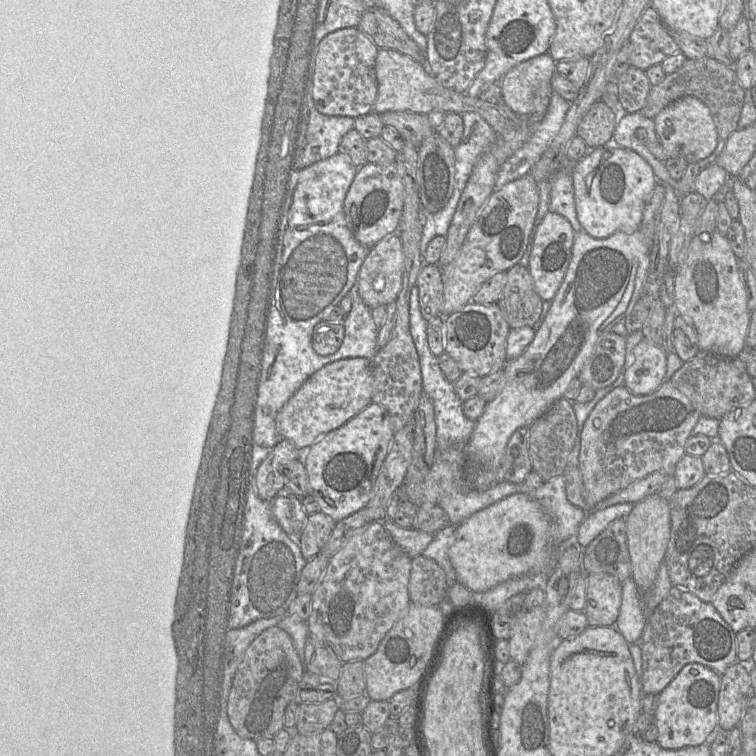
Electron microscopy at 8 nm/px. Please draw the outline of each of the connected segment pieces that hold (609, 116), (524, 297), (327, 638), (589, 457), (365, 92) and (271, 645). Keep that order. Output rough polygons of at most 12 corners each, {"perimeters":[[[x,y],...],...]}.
{"perimeters":[[[603,101],[581,119],[576,135],[589,148],[613,143],[616,115]],[[527,268],[506,271],[497,302],[510,328],[532,327],[543,300]],[[383,522],[329,559],[309,638],[365,661],[411,604]],[[669,379],[594,406],[579,469],[591,508],[674,475],[700,416]],[[360,27],[327,34],[308,76],[316,109],[374,111],[379,48]],[[278,626],[247,647],[227,714],[259,740],[285,729],[305,670]]]}

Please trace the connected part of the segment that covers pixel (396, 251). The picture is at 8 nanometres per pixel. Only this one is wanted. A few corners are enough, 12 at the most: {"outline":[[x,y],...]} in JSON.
{"outline":[[397,232],[370,247],[357,277],[368,308],[397,300],[404,250]]}

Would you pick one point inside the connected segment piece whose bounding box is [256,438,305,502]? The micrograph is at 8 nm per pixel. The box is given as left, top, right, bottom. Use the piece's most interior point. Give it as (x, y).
(270, 480)

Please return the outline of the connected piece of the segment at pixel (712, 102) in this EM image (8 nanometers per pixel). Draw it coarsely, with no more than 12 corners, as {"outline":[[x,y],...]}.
{"outline":[[687,59],[651,86],[650,119],[694,96],[725,142],[738,128],[745,90],[734,68]]}

